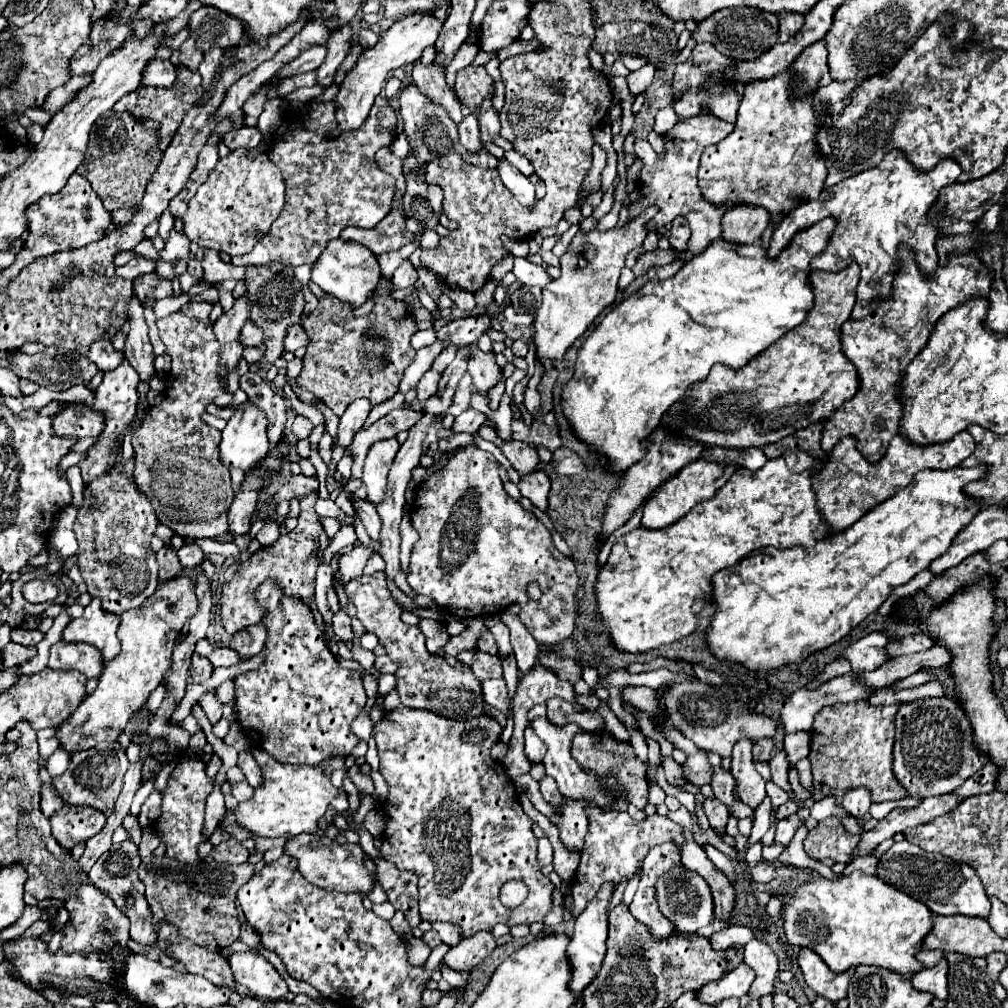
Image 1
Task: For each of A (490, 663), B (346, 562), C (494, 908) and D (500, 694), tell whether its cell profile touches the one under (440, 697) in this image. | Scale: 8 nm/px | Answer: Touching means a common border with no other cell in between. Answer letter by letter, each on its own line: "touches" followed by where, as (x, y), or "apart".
A: touches (471, 669)
B: touches (352, 577)
C: touches (441, 714)
D: touches (482, 691)

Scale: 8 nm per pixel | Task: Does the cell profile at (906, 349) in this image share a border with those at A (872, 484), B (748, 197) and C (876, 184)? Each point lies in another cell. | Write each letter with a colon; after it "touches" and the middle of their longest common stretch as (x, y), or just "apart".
A: touches (860, 451)
B: apart
C: touches (914, 260)

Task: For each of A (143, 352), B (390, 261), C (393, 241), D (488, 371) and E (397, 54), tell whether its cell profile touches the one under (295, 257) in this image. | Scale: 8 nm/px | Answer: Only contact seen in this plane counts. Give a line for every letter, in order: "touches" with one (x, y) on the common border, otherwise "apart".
A: apart
B: apart
C: touches (370, 227)
D: apart
E: touches (336, 123)

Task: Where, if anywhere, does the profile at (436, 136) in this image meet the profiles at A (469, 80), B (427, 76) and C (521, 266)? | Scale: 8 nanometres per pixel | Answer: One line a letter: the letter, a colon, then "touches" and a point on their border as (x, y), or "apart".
A: apart
B: touches (434, 102)
C: apart

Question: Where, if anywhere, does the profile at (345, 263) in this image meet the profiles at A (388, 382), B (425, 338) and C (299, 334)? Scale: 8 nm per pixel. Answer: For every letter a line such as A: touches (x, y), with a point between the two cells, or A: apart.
A: touches (341, 300)
B: apart
C: apart

